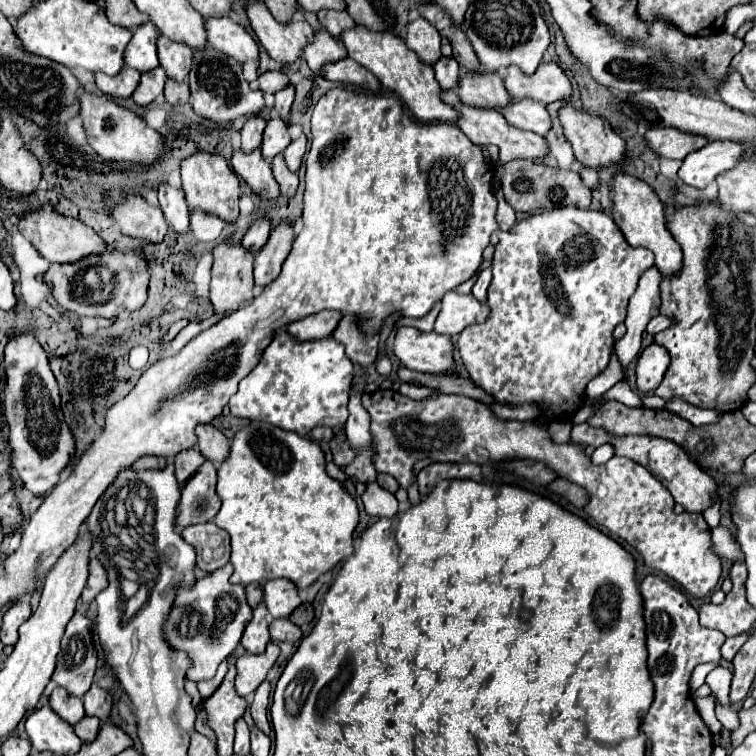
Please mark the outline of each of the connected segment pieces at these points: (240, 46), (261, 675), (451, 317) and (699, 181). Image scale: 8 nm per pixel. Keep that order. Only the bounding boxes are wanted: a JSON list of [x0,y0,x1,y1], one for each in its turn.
[[206,17,260,67],[236,641,280,697],[434,291,490,335],[678,141,754,189]]

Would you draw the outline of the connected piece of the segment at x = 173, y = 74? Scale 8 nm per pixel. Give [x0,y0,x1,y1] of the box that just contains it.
[158,37,192,81]

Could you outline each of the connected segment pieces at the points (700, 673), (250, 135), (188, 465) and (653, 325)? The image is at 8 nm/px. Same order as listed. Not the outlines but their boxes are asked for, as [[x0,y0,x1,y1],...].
[[690,663,716,691],[240,117,266,153],[174,447,206,485],[646,315,674,335]]

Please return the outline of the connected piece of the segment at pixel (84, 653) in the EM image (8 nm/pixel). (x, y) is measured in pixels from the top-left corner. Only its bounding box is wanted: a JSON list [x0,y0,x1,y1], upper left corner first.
[52,613,96,697]

